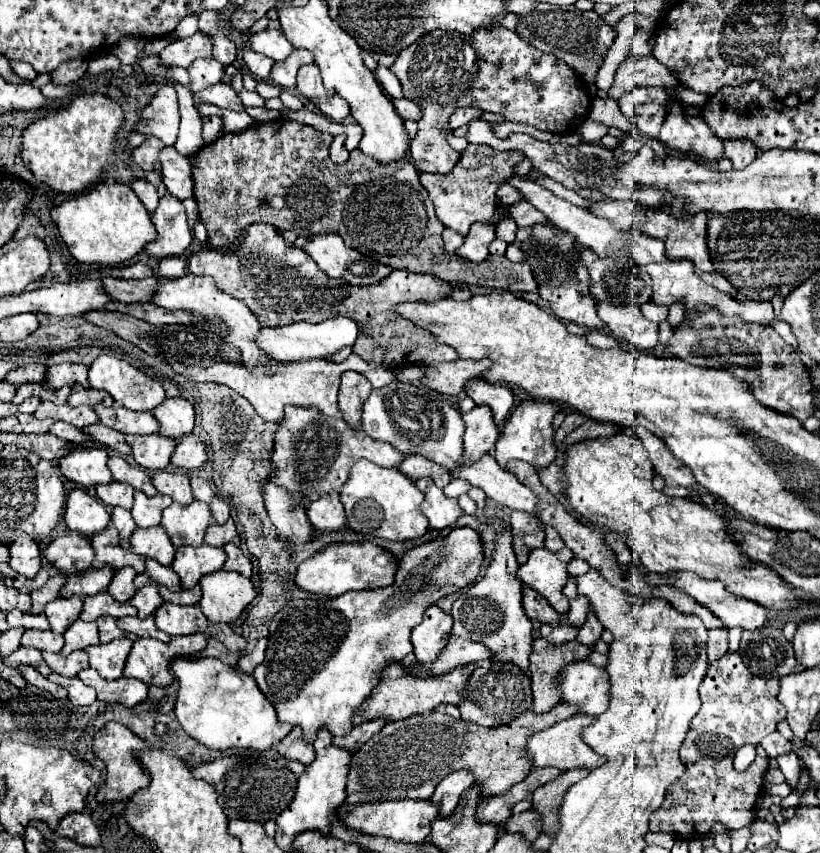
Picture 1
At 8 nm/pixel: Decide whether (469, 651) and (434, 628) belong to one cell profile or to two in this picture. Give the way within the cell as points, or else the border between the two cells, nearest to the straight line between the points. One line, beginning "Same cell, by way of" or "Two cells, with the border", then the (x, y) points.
Two cells, with the border (423, 665), (431, 664), (438, 659), (439, 653), (445, 648), (451, 635)

